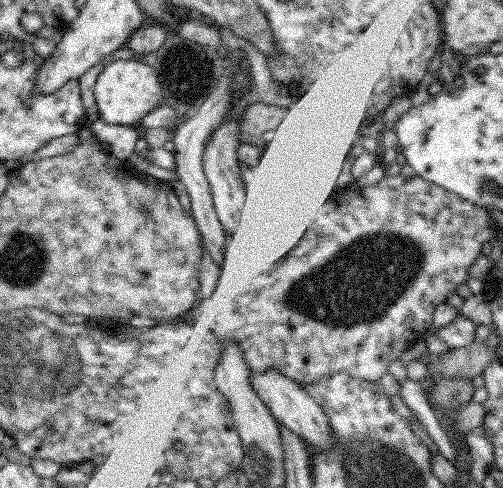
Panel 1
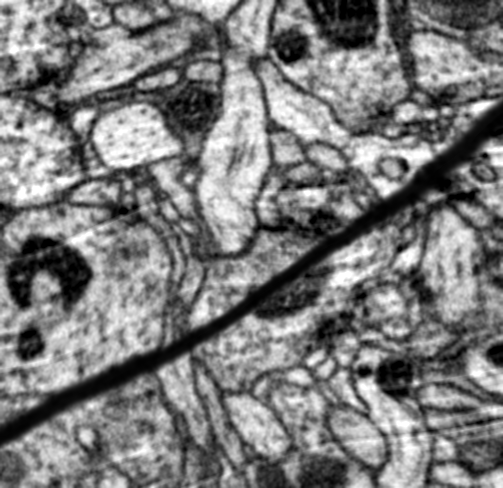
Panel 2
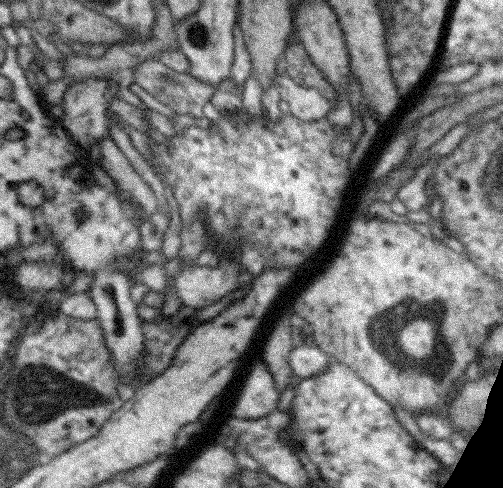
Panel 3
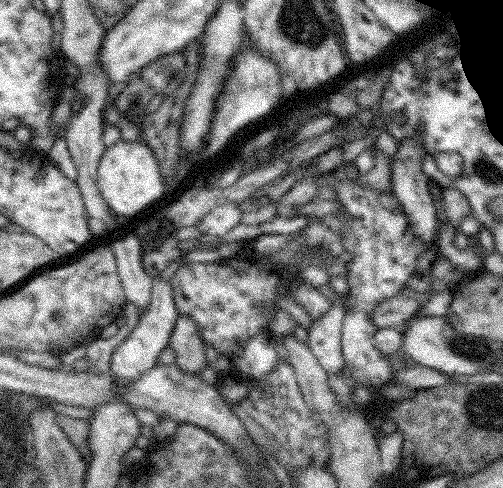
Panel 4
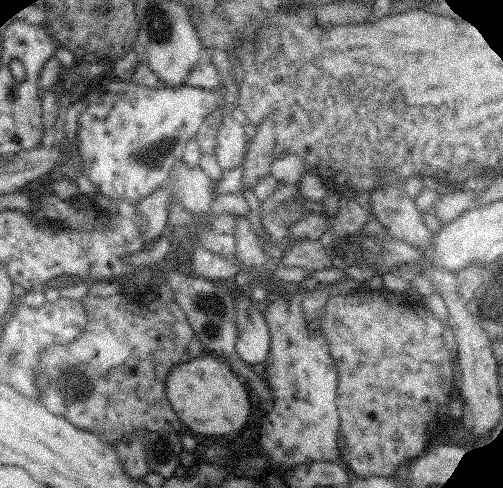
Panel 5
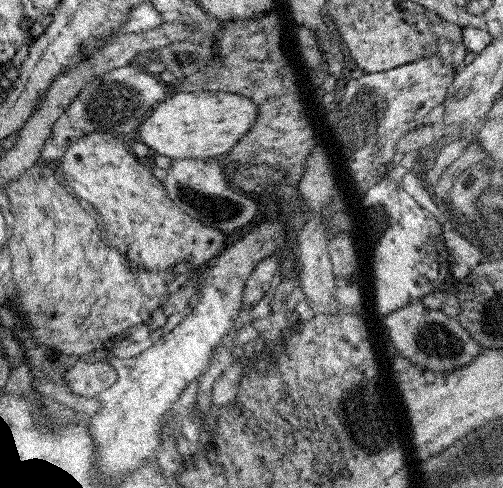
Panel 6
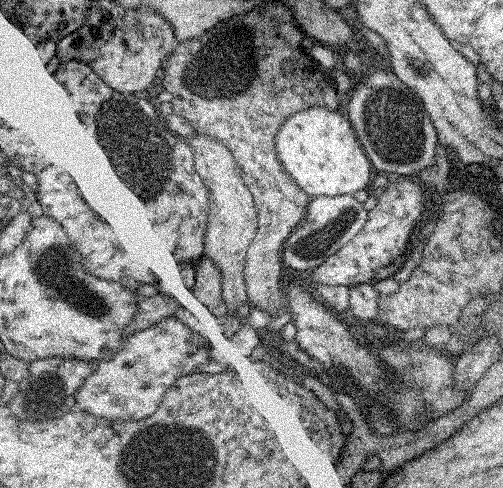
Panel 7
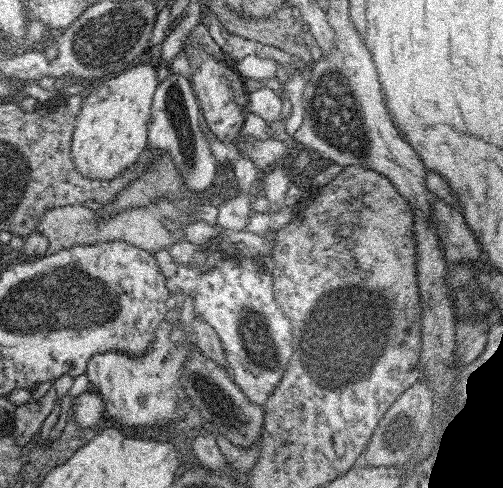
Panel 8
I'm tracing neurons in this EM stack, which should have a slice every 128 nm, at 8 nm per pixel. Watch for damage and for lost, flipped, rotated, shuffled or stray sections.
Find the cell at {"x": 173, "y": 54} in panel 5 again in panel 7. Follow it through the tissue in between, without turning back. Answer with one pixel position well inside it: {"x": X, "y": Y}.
{"x": 50, "y": 392}

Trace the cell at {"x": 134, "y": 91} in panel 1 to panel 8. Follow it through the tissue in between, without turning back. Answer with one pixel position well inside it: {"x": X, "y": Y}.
{"x": 110, "y": 134}

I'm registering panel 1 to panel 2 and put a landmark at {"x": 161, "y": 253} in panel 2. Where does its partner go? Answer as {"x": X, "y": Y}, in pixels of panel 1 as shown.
{"x": 168, "y": 206}

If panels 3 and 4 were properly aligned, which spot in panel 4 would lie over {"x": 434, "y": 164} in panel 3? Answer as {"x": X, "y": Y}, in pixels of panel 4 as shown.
{"x": 65, "y": 415}

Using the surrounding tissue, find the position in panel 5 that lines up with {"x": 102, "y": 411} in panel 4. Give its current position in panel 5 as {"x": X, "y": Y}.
{"x": 438, "y": 232}

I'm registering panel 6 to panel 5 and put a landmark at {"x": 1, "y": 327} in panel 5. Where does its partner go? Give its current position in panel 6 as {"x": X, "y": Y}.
{"x": 349, "y": 40}

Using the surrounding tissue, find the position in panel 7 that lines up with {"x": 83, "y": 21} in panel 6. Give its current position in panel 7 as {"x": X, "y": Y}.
{"x": 420, "y": 38}

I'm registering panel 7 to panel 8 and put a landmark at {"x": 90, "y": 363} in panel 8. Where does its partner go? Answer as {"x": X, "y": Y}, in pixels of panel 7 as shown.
{"x": 47, "y": 214}

